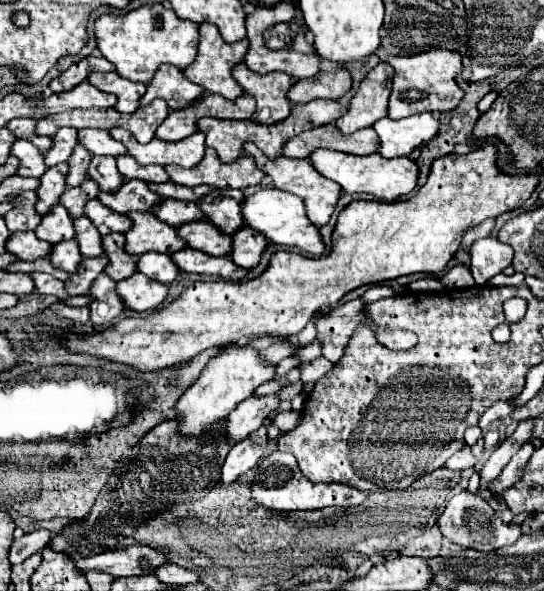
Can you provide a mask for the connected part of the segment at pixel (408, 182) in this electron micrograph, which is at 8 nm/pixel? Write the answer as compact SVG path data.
M316 150L310 156L312 166L326 178L338 182L344 192L368 192L384 202L394 202L400 196L410 194L416 188L418 182L418 166L410 158L384 158L380 154L374 156L354 156L354 154L344 154L336 150Z

